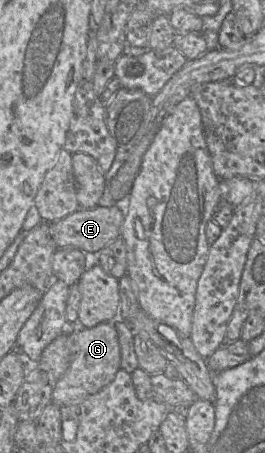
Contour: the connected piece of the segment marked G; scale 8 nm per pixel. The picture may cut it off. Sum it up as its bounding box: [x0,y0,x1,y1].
[52,322,120,407]

